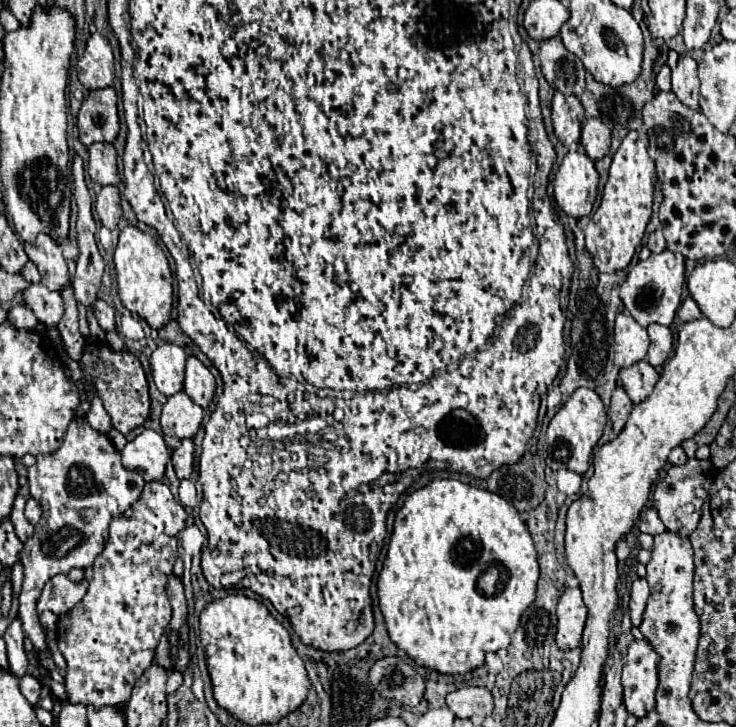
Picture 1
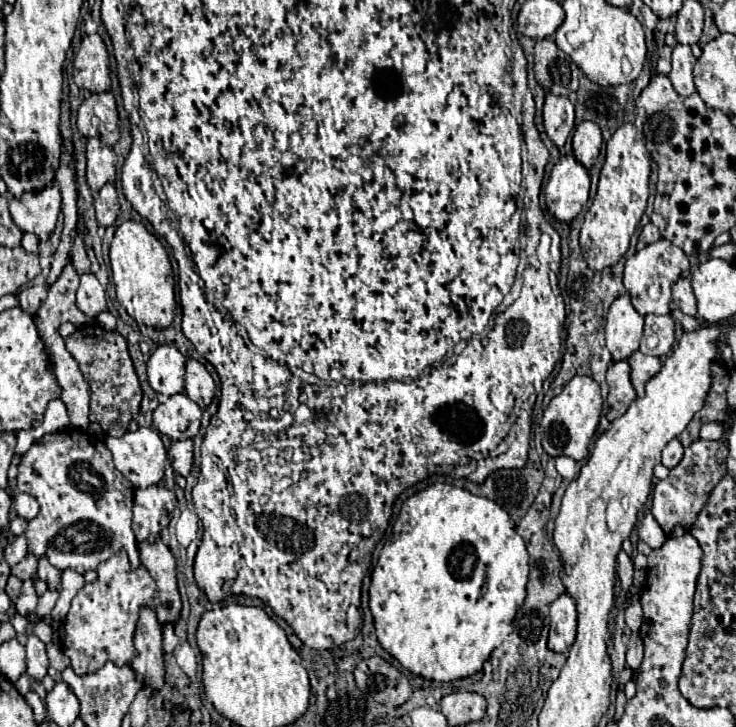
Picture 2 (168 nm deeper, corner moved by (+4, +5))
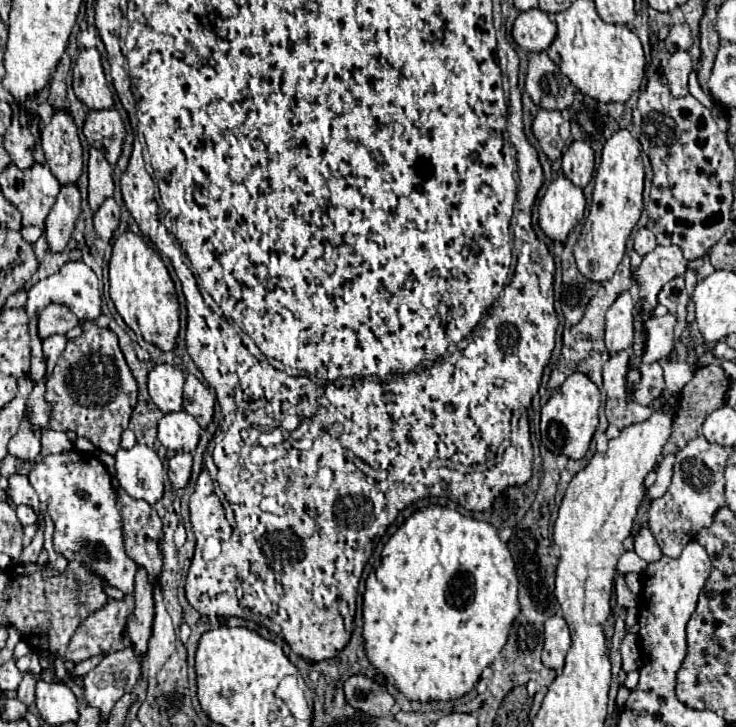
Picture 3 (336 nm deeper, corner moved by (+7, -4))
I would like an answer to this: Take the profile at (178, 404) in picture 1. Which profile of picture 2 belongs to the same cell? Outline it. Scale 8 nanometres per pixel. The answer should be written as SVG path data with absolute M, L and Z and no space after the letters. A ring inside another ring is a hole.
M185 393L171 395L153 411L153 427L169 439L193 439L199 433L201 409Z

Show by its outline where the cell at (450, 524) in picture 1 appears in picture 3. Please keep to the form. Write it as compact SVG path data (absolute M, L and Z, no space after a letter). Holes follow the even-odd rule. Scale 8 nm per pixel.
M428 506L422 508L418 512L414 512L398 530L396 534L386 542L384 550L382 550L382 564L378 568L374 568L366 579L365 592L363 593L363 634L364 648L366 648L366 656L372 662L372 666L386 678L386 682L390 682L392 686L396 686L408 700L418 700L418 702L438 702L438 700L456 700L462 698L464 694L468 694L482 670L486 666L490 666L496 656L500 654L502 646L508 640L508 632L510 626L514 622L514 618L520 614L520 606L518 606L518 578L516 578L516 570L514 570L514 562L512 556L508 552L508 546L500 540L496 528L492 528L488 522L480 522L474 520L470 516L462 516L456 510L450 508L442 508L442 506Z

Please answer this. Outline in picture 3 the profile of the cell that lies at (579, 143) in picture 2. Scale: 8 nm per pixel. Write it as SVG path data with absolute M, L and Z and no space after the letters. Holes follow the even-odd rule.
M572 142L562 154L559 174L570 178L578 188L584 188L594 174L594 152L588 142Z

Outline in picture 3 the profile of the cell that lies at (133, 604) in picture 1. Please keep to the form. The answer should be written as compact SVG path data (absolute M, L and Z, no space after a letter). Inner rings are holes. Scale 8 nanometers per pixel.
M126 594L124 600L108 600L106 608L88 616L76 630L76 634L70 640L66 658L70 662L82 662L100 652L116 652L126 648L122 634L132 610L132 594Z

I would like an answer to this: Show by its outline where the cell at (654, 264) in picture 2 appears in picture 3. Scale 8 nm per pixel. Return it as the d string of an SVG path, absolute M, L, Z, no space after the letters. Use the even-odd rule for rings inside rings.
M656 246L646 254L640 268L634 272L634 278L640 282L640 300L636 304L638 312L652 316L652 310L658 304L658 292L672 278L684 276L687 263L678 246Z

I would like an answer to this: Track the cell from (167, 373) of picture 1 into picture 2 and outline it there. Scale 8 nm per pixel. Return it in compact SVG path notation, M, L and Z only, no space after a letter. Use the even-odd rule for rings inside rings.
M159 345L147 363L147 377L155 393L175 395L183 391L185 357L175 345Z

